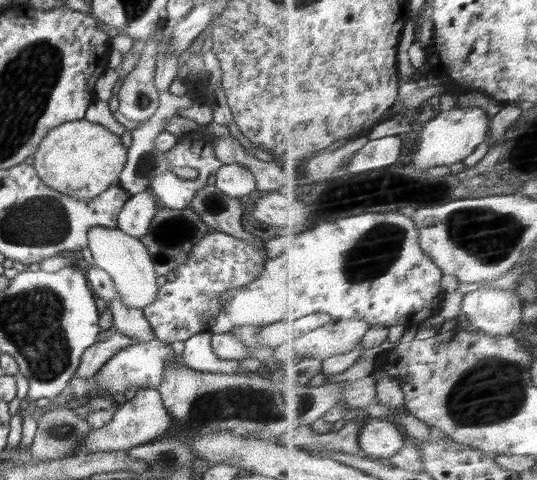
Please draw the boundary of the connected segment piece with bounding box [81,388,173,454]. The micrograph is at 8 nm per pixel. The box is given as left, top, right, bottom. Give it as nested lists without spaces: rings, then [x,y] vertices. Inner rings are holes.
[[[141,388],[136,390],[134,398],[129,401],[124,400],[124,403],[116,408],[108,424],[92,429],[87,434],[83,440],[81,452],[92,454],[93,452],[127,451],[129,448],[165,437],[172,425],[173,418],[168,415],[158,389]]]

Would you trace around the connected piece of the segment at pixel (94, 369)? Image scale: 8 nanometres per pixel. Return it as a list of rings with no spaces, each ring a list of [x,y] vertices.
[[[118,331],[108,340],[96,341],[84,351],[74,377],[84,378],[84,380],[94,377],[107,360],[110,360],[119,350],[134,343],[133,338]]]

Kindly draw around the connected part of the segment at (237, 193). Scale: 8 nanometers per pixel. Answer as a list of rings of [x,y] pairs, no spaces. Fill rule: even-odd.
[[[240,164],[223,165],[216,176],[216,188],[229,198],[240,199],[256,189],[255,176]]]

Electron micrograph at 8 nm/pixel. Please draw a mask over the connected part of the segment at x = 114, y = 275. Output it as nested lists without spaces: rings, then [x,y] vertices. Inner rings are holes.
[[[94,226],[87,232],[87,242],[87,247],[94,257],[92,264],[102,268],[110,276],[126,306],[142,310],[156,298],[159,291],[156,282],[159,277],[156,275],[150,253],[141,239],[122,232],[118,227]]]

